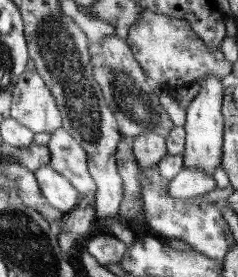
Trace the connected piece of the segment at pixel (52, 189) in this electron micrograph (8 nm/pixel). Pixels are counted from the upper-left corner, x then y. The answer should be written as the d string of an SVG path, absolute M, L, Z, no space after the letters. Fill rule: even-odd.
M49 165L39 167L34 175L37 176L37 182L41 186L42 195L57 210L67 215L76 208L81 194L63 175L54 171Z

